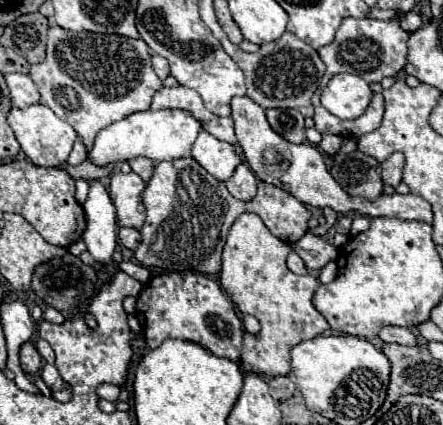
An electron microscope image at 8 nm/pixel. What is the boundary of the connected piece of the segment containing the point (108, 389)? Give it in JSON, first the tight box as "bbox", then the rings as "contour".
{"bbox":[96,384,120,402],"contour":[[[102,384],[96,392],[98,392],[100,398],[110,400],[110,402],[116,402],[116,400],[118,400],[118,394],[120,394],[120,388],[114,386],[114,384]]]}

